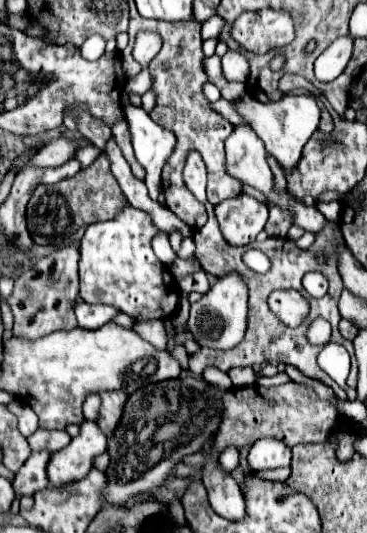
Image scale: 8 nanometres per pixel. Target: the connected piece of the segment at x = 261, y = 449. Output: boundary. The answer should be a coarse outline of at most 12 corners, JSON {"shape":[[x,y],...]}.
{"shape":[[277,438],[251,446],[255,472],[289,466],[291,450]]}

